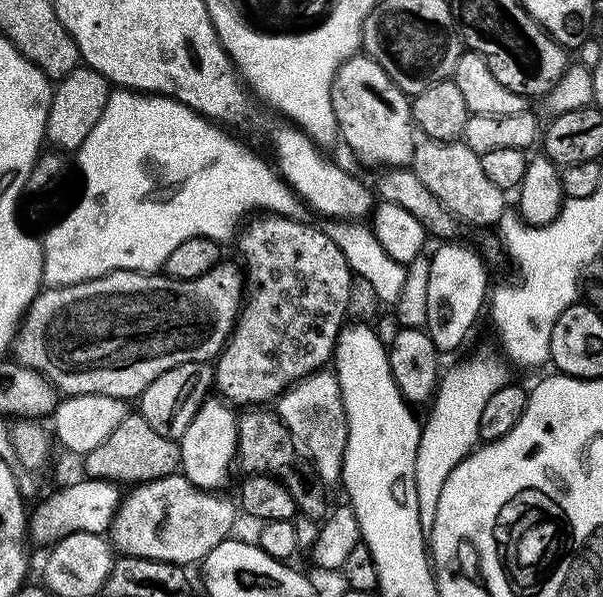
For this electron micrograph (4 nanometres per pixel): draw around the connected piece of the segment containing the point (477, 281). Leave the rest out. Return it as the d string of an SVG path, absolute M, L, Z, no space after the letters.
M448 240L443 244L437 245L433 254L430 254L429 276L429 316L427 329L432 335L432 340L440 352L446 350L456 350L468 338L468 333L472 330L472 325L476 322L476 317L486 306L486 299L490 294L490 285L488 286L488 270L485 259L481 257L475 249L463 246L460 240Z

